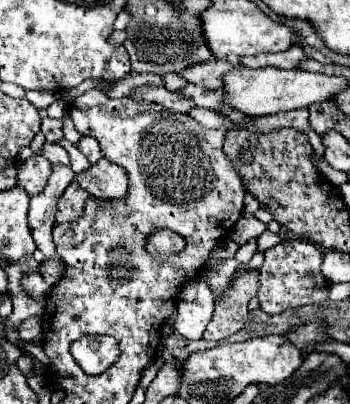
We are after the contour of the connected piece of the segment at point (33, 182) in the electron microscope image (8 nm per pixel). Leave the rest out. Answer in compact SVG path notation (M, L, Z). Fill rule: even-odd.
M42 155L38 157L30 157L28 161L24 161L24 165L18 167L18 187L24 189L30 197L42 193L42 187L46 185L46 179L50 177L50 167L52 163L48 159L44 159Z

